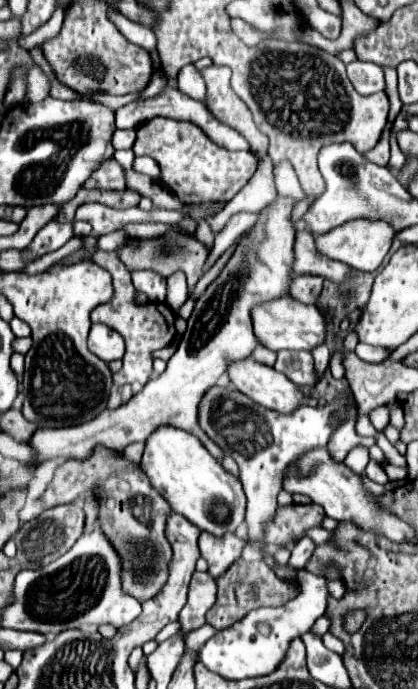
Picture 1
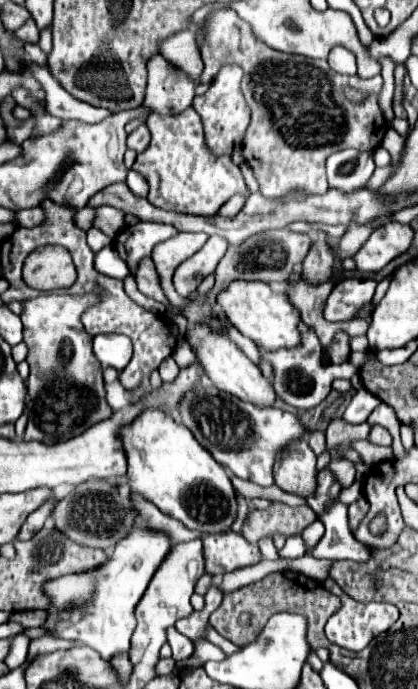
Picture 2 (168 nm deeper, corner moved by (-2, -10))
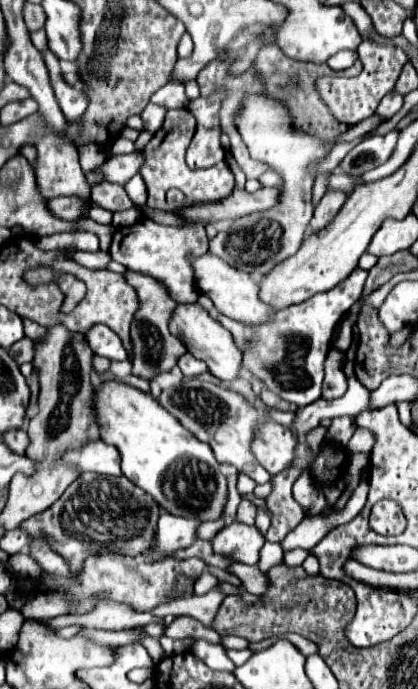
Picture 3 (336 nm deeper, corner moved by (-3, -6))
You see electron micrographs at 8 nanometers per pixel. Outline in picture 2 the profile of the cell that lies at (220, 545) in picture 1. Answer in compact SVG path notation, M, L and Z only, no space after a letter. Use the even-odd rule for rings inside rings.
M224 532L224 534L210 534L204 542L204 560L206 572L220 578L226 572L246 568L260 562L260 548L250 544L238 532Z

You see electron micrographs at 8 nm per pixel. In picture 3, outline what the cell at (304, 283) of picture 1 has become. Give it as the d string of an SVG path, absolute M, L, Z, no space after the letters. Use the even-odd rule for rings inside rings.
M325 192L325 196L321 198L321 202L315 208L315 214L311 218L311 230L319 232L319 230L327 228L331 224L331 220L337 216L337 212L341 210L345 198L347 196L339 196L339 192Z

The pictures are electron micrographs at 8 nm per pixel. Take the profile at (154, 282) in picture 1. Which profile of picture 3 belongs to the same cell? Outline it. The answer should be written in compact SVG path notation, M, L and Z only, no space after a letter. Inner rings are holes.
M97 250L97 252L75 252L75 254L71 254L71 258L75 262L79 262L81 266L91 268L91 270L103 270L111 262L109 252L105 252L105 250Z

